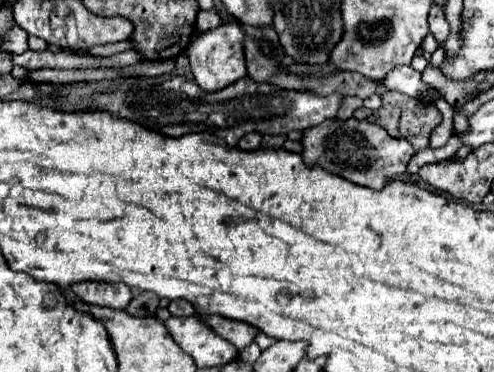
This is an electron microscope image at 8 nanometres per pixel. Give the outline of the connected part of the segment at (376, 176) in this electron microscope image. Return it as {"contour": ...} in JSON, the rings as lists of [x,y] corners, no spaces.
{"contour":[[[331,118],[319,128],[309,128],[303,132],[303,160],[307,164],[319,164],[327,172],[333,172],[345,180],[355,184],[381,190],[385,182],[395,178],[395,174],[403,174],[415,150],[407,140],[391,138],[383,128],[371,124],[369,120],[349,118],[347,122]]]}

